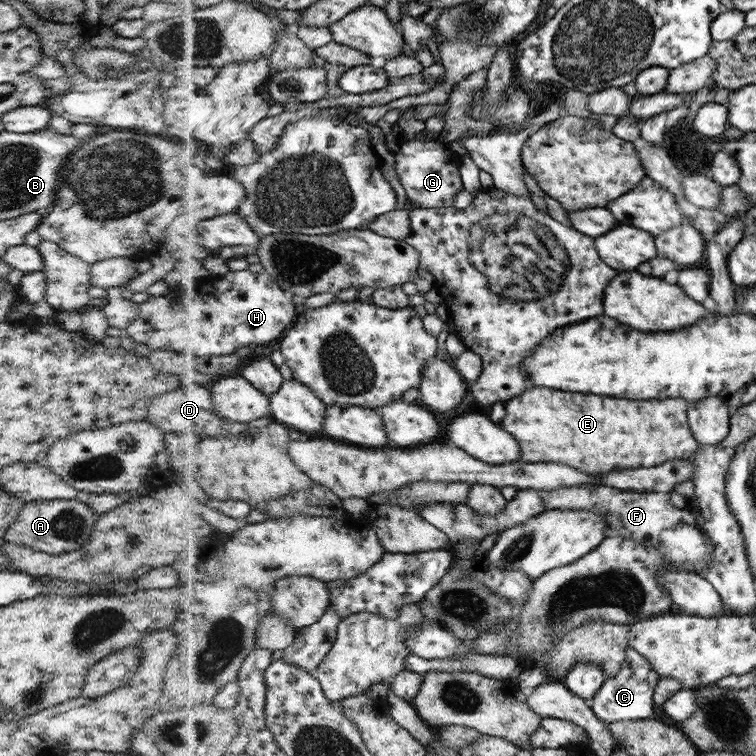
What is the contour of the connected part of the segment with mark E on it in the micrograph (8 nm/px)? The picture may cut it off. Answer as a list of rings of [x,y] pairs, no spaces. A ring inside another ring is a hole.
[[[530,388],[504,405],[506,416],[500,426],[519,442],[524,462],[565,464],[592,475],[691,459],[698,446],[718,445],[731,435],[728,403],[719,396],[691,402],[684,397],[634,402]]]

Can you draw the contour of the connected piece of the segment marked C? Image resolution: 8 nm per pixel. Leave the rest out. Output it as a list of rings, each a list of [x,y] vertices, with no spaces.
[[[631,646],[627,648],[626,662],[616,676],[605,677],[604,684],[592,698],[592,708],[595,709],[596,716],[604,723],[634,721],[650,718],[654,714],[655,688],[658,686],[659,673],[652,668],[651,661],[636,652]]]

